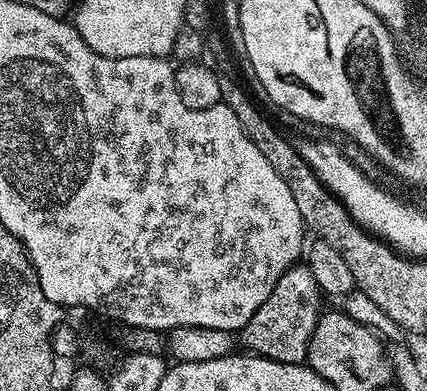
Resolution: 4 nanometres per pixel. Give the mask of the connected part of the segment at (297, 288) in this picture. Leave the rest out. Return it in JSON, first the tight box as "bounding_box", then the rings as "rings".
{"bounding_box":[240,264,324,365],"rings":[[[295,264],[287,268],[284,276],[272,288],[272,296],[252,312],[252,320],[244,324],[240,331],[240,342],[247,351],[267,358],[273,362],[303,365],[306,362],[308,344],[312,332],[316,332],[318,318],[324,312],[324,294],[318,289],[317,282],[306,264]]]}

